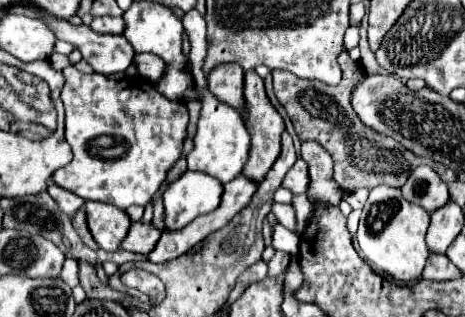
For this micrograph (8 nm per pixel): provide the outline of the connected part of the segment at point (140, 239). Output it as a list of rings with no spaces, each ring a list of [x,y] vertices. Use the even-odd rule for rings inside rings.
[[[133,223],[127,237],[121,241],[119,249],[147,255],[147,253],[151,253],[151,249],[155,249],[159,237],[161,237],[161,231],[155,229],[151,223],[147,223],[147,225],[145,223]]]

